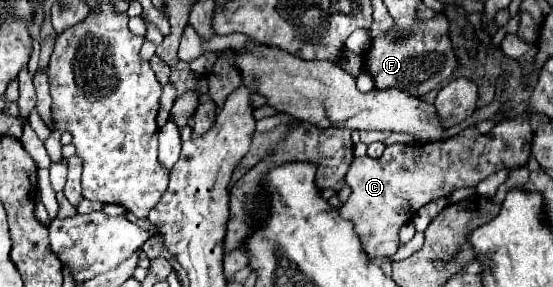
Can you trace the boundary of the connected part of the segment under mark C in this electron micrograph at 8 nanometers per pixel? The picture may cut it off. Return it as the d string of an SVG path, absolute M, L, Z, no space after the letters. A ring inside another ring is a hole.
M521 115L501 121L485 135L467 127L459 135L439 143L393 143L387 145L385 153L377 159L369 155L355 157L345 177L351 195L339 213L355 225L355 233L369 259L391 257L399 247L397 231L403 223L413 219L411 215L433 199L447 197L455 189L477 187L479 181L505 167L523 165L531 155L532 138L527 117Z

